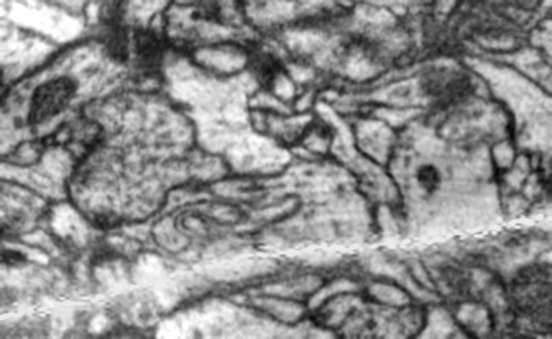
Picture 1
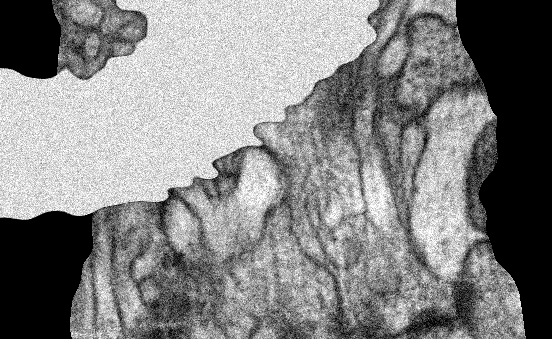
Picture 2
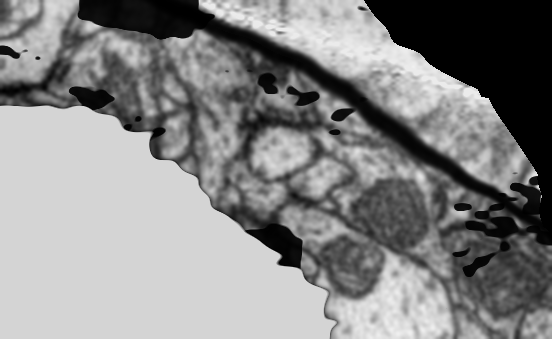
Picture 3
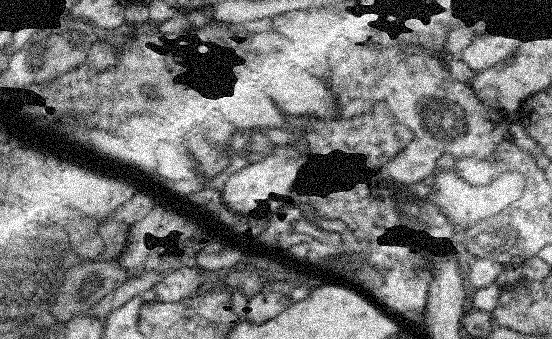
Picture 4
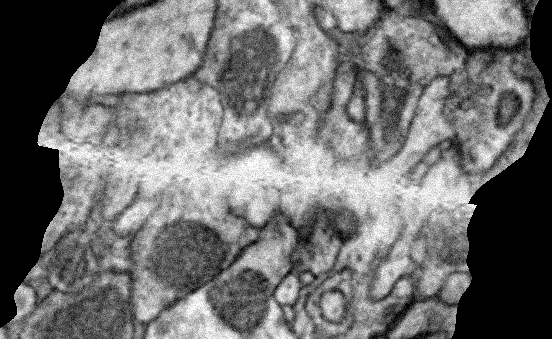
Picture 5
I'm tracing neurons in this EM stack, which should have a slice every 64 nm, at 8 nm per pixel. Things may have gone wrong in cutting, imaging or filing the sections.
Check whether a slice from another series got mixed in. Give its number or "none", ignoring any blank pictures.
none

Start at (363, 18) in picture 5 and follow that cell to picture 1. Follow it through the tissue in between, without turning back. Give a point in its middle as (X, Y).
(47, 180)

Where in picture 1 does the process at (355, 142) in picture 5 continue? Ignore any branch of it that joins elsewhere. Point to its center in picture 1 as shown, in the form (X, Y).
(224, 59)

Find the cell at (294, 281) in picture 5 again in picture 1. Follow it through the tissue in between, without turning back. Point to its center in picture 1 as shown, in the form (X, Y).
(374, 138)

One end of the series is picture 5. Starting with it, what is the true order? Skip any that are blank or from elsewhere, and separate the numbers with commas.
5, 3, 4, 2, 1

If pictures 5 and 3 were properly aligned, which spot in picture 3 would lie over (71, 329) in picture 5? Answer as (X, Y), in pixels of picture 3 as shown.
(514, 274)

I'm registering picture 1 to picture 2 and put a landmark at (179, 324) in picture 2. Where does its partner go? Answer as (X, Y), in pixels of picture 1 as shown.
(128, 48)

